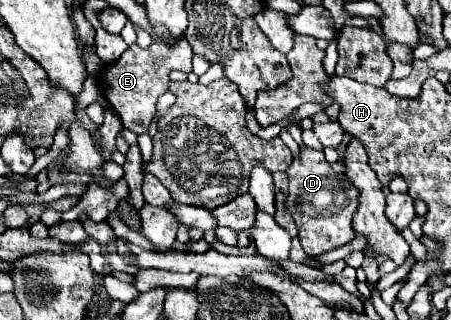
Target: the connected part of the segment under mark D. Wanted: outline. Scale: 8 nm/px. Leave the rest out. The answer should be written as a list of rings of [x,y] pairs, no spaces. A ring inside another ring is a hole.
[[[304,148],[298,158],[286,170],[290,180],[290,190],[286,196],[286,212],[292,214],[298,226],[298,238],[308,256],[316,256],[328,250],[334,250],[350,240],[354,240],[352,214],[358,206],[358,190],[344,182],[344,176],[334,172],[326,162],[322,152]]]

